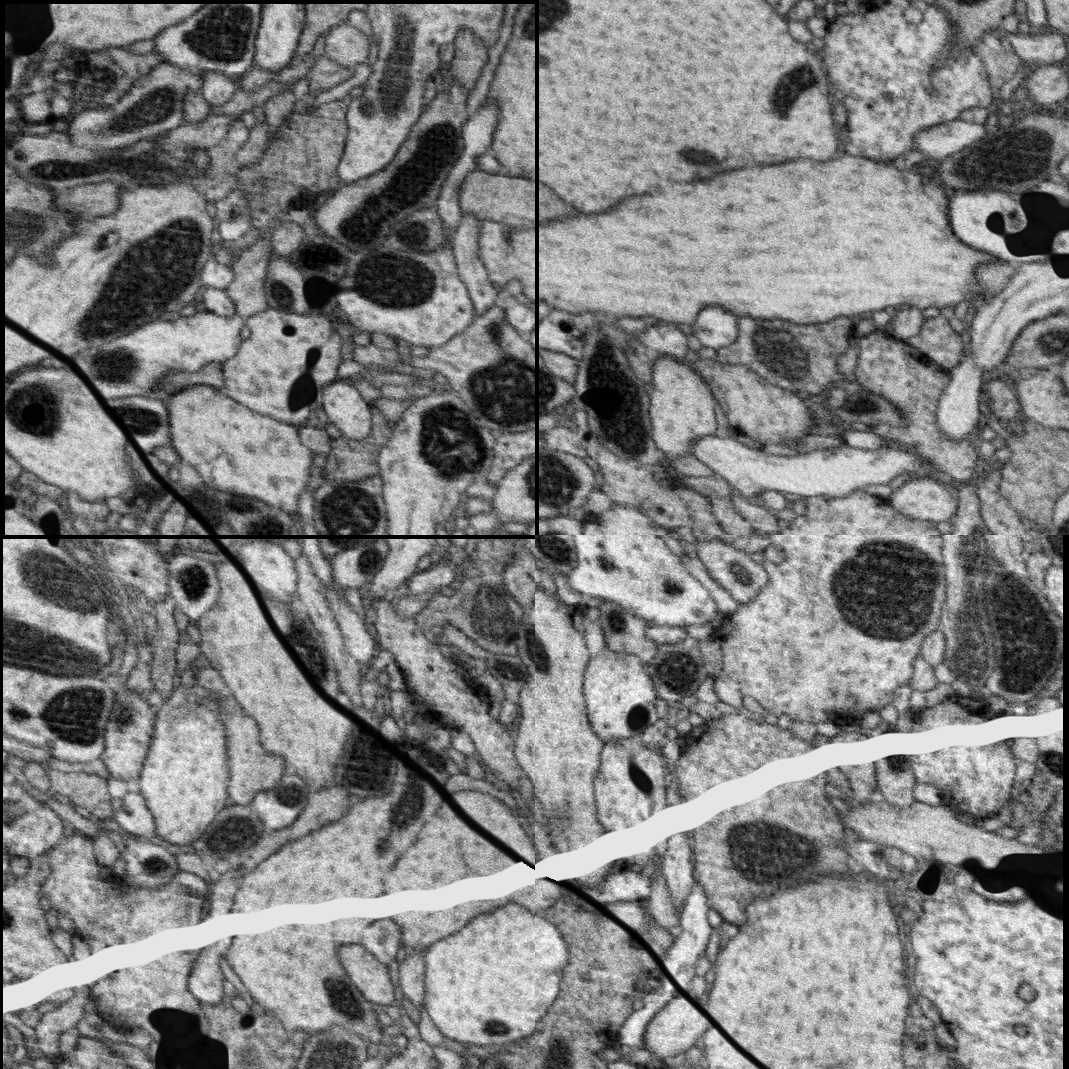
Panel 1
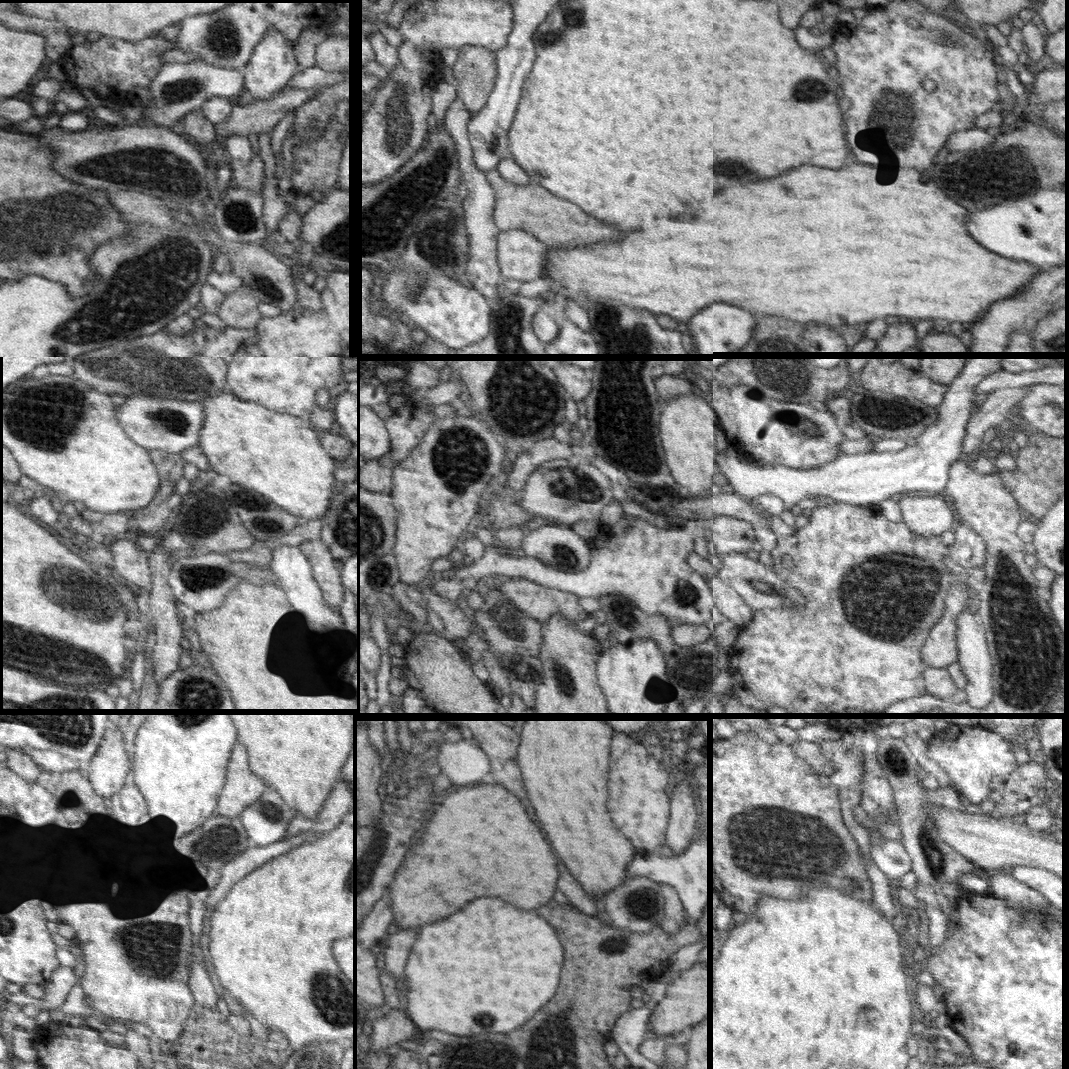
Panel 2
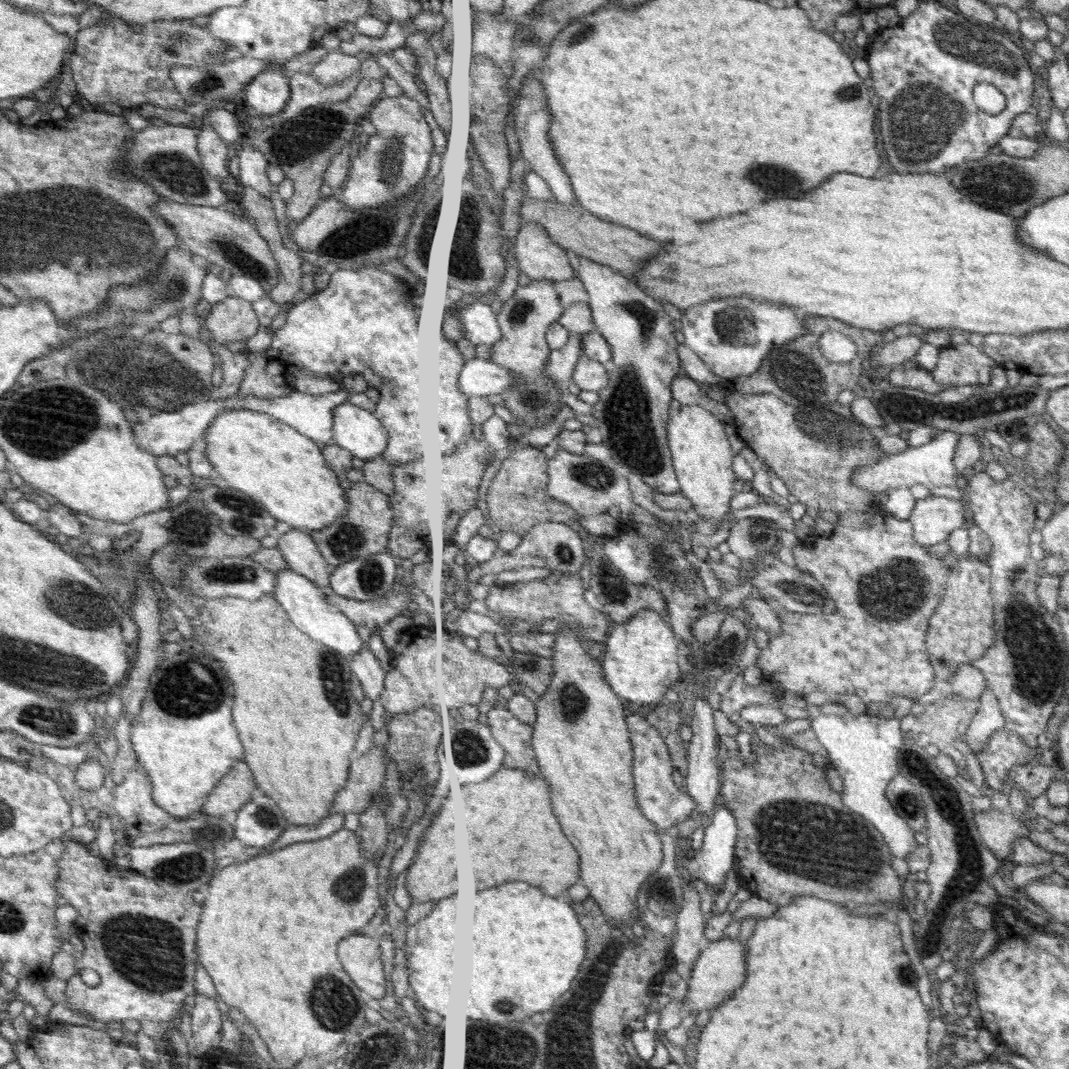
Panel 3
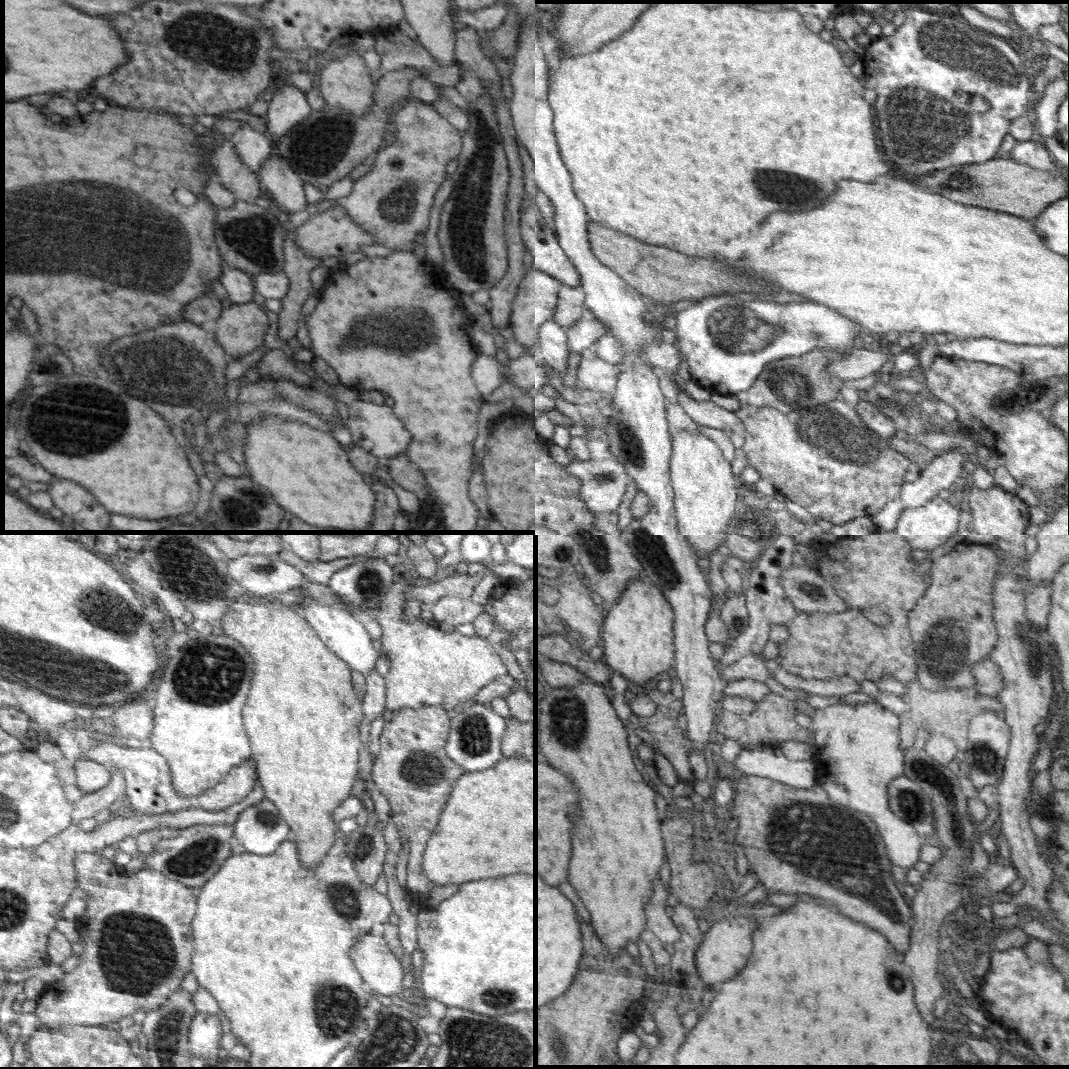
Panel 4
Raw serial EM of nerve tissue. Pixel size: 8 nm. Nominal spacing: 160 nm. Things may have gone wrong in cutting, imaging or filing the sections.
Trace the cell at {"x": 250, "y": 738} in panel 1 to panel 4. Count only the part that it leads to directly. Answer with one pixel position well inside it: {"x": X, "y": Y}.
{"x": 239, "y": 783}

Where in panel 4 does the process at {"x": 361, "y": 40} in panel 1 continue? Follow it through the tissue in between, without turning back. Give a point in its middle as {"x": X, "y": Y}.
{"x": 347, "y": 85}

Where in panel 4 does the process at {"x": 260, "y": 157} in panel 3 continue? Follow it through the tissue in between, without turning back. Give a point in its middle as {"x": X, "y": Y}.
{"x": 276, "y": 178}

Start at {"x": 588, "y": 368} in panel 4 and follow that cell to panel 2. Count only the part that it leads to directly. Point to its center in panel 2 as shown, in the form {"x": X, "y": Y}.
{"x": 578, "y": 382}

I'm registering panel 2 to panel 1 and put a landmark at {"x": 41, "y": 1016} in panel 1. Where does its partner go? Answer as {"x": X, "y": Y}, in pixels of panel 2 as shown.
{"x": 31, "y": 1004}

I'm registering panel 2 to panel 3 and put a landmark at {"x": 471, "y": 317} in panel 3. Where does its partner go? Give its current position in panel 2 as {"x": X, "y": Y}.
{"x": 467, "y": 314}

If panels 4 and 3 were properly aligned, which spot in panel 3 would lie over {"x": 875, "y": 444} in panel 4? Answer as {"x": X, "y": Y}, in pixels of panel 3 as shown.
{"x": 882, "y": 441}

